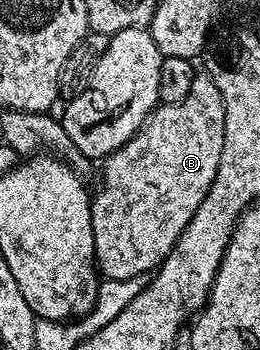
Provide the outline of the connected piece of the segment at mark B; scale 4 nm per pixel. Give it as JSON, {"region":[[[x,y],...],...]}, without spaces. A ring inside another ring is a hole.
{"region":[[[198,72],[197,78],[191,83],[191,91],[187,91],[187,99],[179,99],[179,103],[170,105],[158,104],[157,108],[150,113],[149,118],[141,124],[141,130],[137,132],[123,147],[119,147],[109,156],[104,158],[105,170],[100,170],[99,181],[101,177],[101,190],[94,192],[91,197],[91,227],[93,228],[93,255],[96,268],[99,270],[102,278],[111,280],[131,279],[135,275],[144,273],[152,274],[157,266],[164,261],[166,255],[175,247],[179,235],[191,223],[195,211],[199,211],[199,203],[207,195],[211,183],[215,179],[215,171],[219,167],[219,155],[223,151],[223,127],[225,126],[225,108],[223,107],[223,95],[219,87],[209,78],[208,73]]]}

